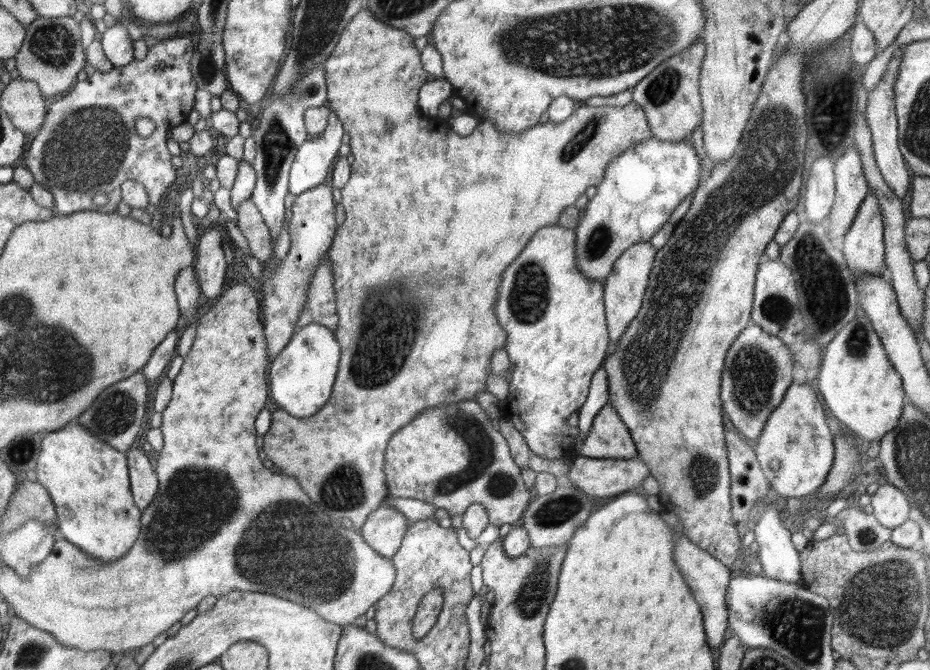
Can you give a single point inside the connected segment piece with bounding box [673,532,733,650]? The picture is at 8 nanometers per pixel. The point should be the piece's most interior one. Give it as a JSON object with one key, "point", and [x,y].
{"point":[708,579]}

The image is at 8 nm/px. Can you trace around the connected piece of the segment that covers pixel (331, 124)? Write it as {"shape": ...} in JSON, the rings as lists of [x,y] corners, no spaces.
{"shape":[[[329,109],[327,127],[319,138],[306,140],[297,150],[289,172],[289,192],[298,196],[322,184],[332,162],[339,157],[338,149],[344,136],[342,121]]]}

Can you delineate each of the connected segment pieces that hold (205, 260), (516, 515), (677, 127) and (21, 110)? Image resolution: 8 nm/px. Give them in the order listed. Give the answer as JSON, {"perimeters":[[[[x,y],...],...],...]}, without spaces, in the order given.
{"perimeters":[[[[217,226],[205,230],[204,235],[199,238],[198,250],[195,252],[195,264],[193,266],[197,283],[202,294],[213,300],[222,295],[224,274],[229,267],[224,259],[222,249],[222,235]]],[[[470,399],[438,405],[431,409],[424,409],[417,415],[418,416],[412,419],[407,426],[400,428],[400,430],[396,430],[396,433],[392,434],[392,440],[390,440],[390,444],[388,444],[388,448],[385,450],[383,469],[385,472],[389,496],[396,498],[413,498],[421,500],[426,504],[432,504],[436,508],[445,508],[450,518],[455,514],[464,514],[471,504],[477,502],[487,510],[490,524],[494,524],[494,526],[499,527],[502,526],[502,524],[514,524],[523,515],[528,503],[534,497],[535,492],[532,489],[528,489],[524,484],[521,468],[516,466],[506,439],[502,436],[502,433],[497,430],[496,425],[494,424],[495,422],[487,417],[484,409],[480,407],[478,402],[475,399]]],[[[697,38],[692,46],[661,62],[632,90],[632,100],[641,106],[653,136],[666,142],[690,139],[693,130],[701,125],[703,108],[699,92],[701,66],[706,54],[705,42]]],[[[20,78],[1,90],[1,106],[18,130],[32,136],[38,134],[47,113],[45,97],[36,82]]]]}

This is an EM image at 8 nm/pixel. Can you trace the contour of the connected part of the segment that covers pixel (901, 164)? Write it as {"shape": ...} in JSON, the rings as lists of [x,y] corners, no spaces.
{"shape":[[[901,46],[894,51],[887,69],[884,70],[885,73],[881,78],[880,83],[870,91],[865,115],[871,130],[877,167],[879,168],[883,179],[886,181],[886,184],[893,190],[893,193],[901,199],[906,196],[906,192],[908,192],[908,188],[911,186],[911,179],[913,177],[912,172],[899,149],[899,132],[894,100],[894,84],[896,84],[896,78],[898,78],[898,69],[904,49],[905,46]]]}

